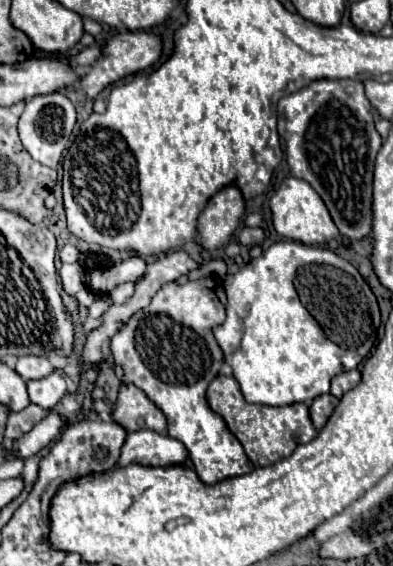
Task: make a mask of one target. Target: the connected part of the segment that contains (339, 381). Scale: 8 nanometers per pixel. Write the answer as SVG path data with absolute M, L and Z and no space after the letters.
M354 369L354 371L346 371L346 373L340 373L332 379L332 387L330 387L330 393L334 397L342 397L348 389L352 389L356 383L360 381L360 371Z

